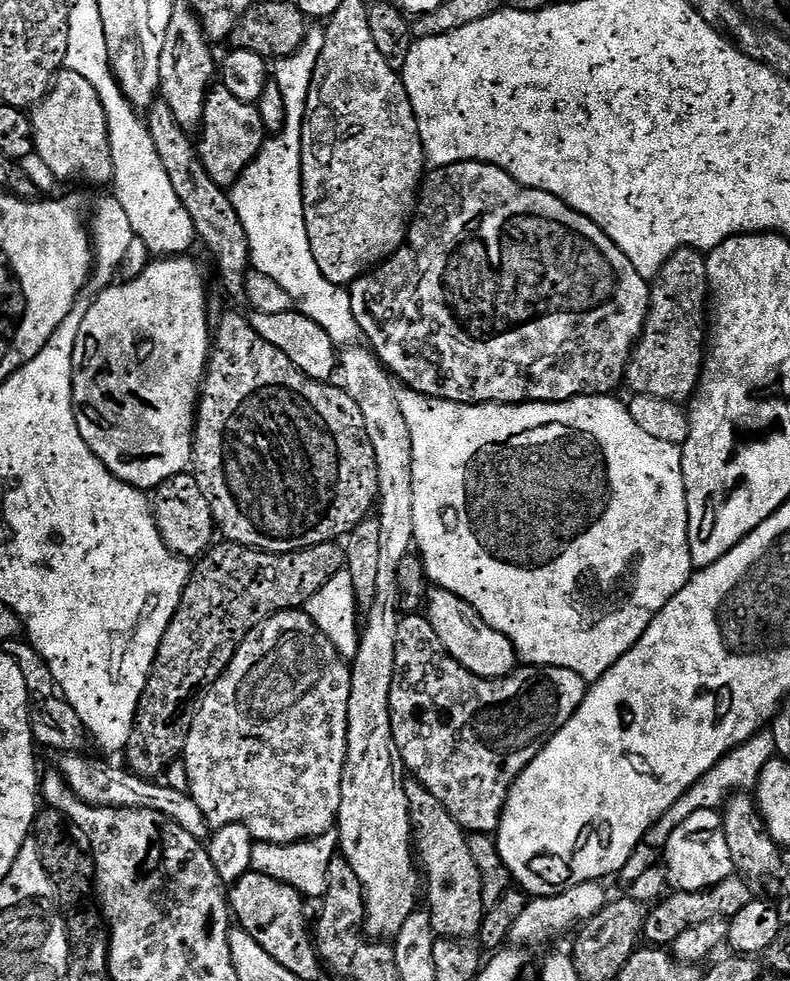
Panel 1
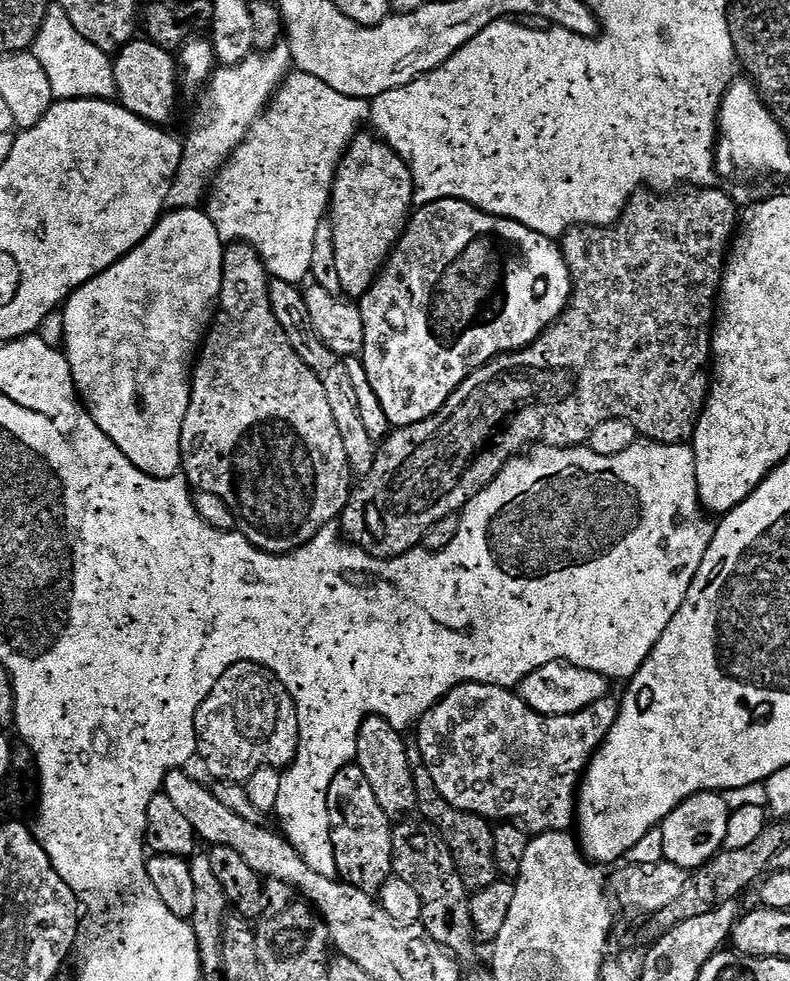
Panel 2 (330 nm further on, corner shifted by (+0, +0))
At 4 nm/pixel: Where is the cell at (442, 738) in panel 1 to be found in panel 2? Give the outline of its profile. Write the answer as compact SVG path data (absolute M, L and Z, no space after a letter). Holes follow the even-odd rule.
M459 684L450 694L446 694L435 704L420 720L415 729L416 736L414 742L420 747L420 753L424 759L424 764L430 770L430 778L434 778L434 786L438 786L438 794L450 802L458 810L472 812L475 816L482 816L489 822L515 822L523 826L529 833L539 834L542 832L568 832L573 827L576 814L576 797L578 789L588 763L592 761L592 755L604 744L604 739L610 734L614 722L620 713L620 700L615 695L603 696L598 702L586 706L572 714L565 716L543 716L538 714L525 702L523 696L515 691L499 688L496 684Z

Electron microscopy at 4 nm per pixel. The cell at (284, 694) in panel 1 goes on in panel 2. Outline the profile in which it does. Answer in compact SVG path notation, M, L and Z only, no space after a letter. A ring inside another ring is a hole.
M249 660L230 666L226 674L218 678L214 690L210 690L196 715L196 751L199 759L204 759L212 780L243 782L259 768L283 770L296 757L299 741L296 701L290 698L284 683L271 670Z

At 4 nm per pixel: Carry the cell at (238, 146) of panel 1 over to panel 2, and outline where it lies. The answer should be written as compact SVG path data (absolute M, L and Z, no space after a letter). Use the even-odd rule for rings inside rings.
M134 38L115 53L112 69L116 96L123 108L151 124L171 125L172 115L176 112L176 99L182 93L182 84L178 79L177 57L169 49L147 38Z

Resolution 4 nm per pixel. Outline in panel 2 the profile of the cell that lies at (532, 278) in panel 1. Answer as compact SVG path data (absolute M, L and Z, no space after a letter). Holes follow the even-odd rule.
M447 199L419 205L411 215L404 235L396 243L391 256L381 268L376 281L372 283L372 289L358 300L364 331L362 359L366 366L366 378L370 378L370 386L374 394L378 394L378 402L382 402L382 410L386 414L389 425L393 429L405 428L430 418L435 412L440 412L450 398L450 394L458 390L460 383L471 372L476 372L482 365L489 364L503 353L518 352L522 348L531 346L564 313L564 309L568 306L568 299L571 297L572 274L568 269L568 263L564 260L561 245L553 237L538 234L522 226L522 222L514 222L489 212L482 212L465 200Z

